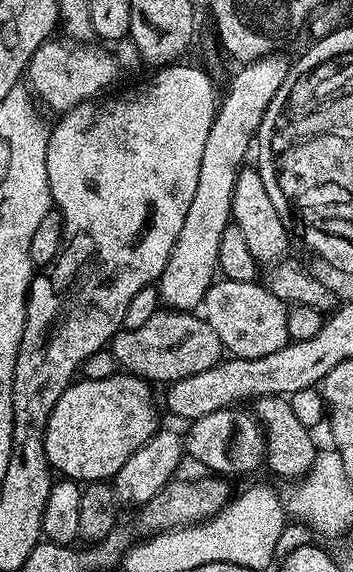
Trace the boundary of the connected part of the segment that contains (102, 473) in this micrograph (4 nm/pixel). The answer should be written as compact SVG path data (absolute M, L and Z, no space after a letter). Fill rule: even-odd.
M126 373L72 382L53 405L43 434L45 457L52 472L83 485L114 480L121 465L160 430L151 390L152 384L146 379Z

